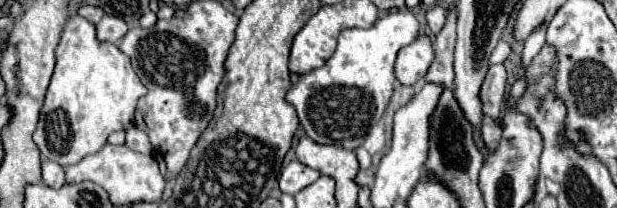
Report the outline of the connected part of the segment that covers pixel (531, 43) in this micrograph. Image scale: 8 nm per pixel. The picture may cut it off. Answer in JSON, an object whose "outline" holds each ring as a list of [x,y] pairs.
{"outline":[[[544,21],[542,25],[538,25],[532,33],[530,33],[530,37],[526,39],[526,43],[524,43],[524,51],[522,51],[522,67],[526,67],[530,61],[532,61],[532,57],[542,49],[542,45],[546,43],[546,29],[548,29],[548,21]]]}

